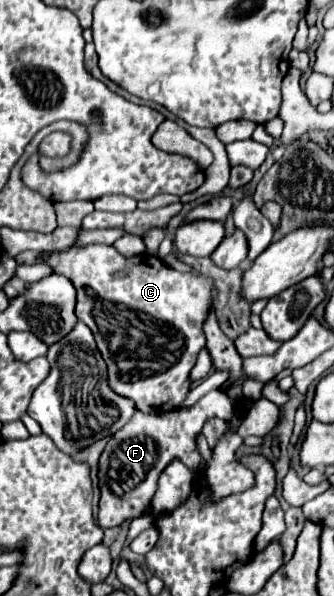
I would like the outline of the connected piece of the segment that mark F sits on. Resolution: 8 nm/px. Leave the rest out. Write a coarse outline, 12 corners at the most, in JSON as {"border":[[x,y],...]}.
{"border":[[208,392],[166,414],[136,412],[98,460],[98,524],[150,510],[180,458],[202,468],[196,436],[234,402]]}

